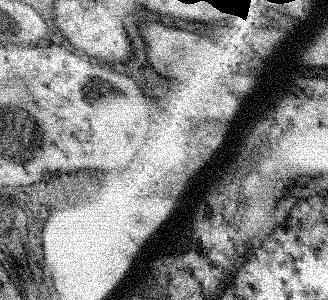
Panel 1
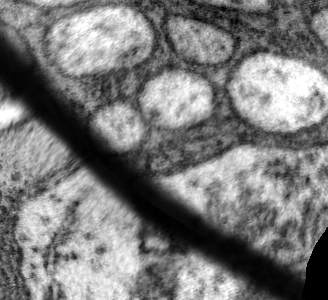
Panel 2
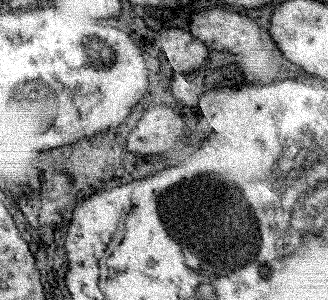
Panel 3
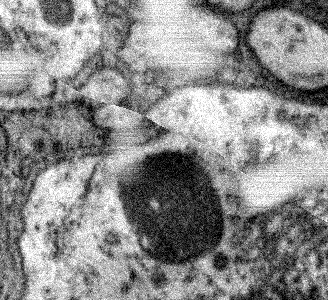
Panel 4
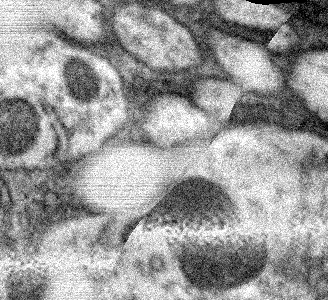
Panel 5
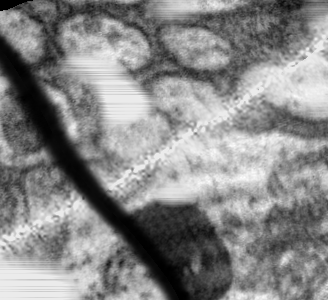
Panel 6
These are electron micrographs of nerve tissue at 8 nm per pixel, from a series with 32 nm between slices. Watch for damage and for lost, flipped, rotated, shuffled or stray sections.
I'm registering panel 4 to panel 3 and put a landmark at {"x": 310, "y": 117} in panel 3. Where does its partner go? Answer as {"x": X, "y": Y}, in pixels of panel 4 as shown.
{"x": 281, "y": 128}

